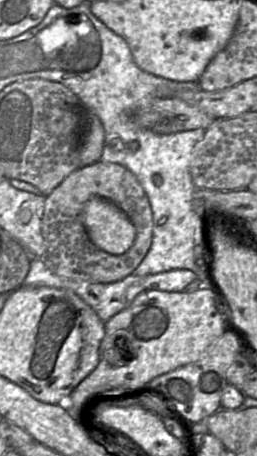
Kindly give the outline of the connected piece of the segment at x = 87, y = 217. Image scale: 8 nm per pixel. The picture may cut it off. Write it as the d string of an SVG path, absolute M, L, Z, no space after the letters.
M92 197L83 209L83 224L90 240L111 255L121 255L133 245L136 230L129 217L115 204Z

